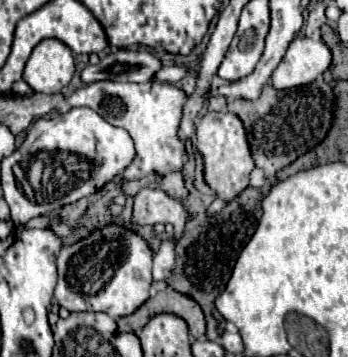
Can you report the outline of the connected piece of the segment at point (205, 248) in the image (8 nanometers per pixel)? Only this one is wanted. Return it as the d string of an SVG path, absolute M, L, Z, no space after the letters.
M248 187L246 191L240 193L238 199L230 201L220 213L212 215L204 225L198 225L186 231L184 237L176 245L176 253L178 253L176 267L172 275L166 279L166 283L174 287L176 291L192 297L202 307L206 315L206 323L208 323L206 337L210 341L218 341L224 331L224 319L218 315L214 307L214 299L226 289L226 283L232 275L232 269L240 251L244 249L244 245L250 241L250 237L256 231L256 225L262 215L260 201L262 201L262 195L256 189Z

